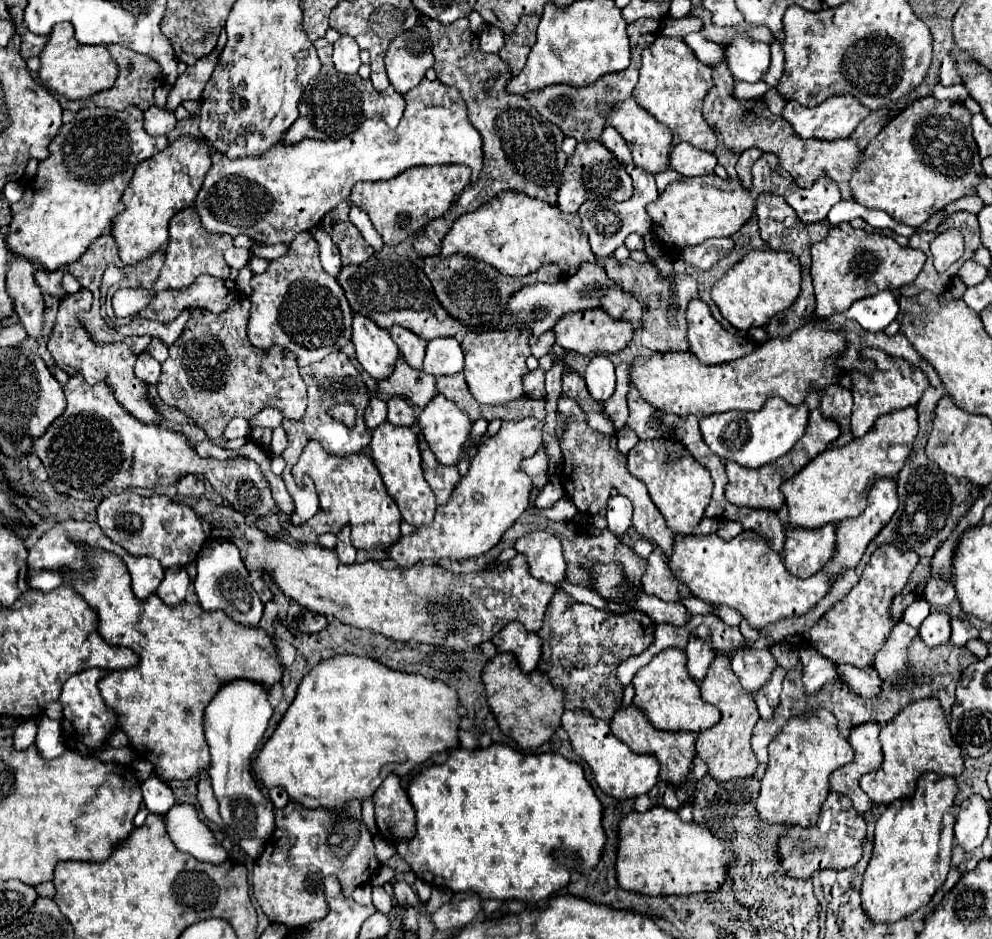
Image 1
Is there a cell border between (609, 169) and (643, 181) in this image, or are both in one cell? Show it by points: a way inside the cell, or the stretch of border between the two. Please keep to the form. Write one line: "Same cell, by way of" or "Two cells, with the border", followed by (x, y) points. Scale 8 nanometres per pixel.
Two cells, with the border (614, 202), (625, 202), (626, 200), (629, 200), (632, 197), (633, 184), (631, 176), (628, 174), (627, 167)

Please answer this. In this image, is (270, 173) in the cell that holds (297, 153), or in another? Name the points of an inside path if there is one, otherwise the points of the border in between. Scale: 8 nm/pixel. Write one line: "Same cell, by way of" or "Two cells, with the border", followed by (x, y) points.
Same cell, by way of (289, 172)

